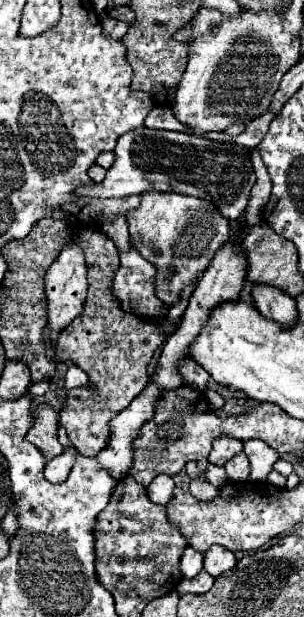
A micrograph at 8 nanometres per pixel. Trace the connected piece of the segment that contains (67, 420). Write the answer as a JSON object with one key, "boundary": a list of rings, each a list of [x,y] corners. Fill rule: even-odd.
{"boundary":[[[84,228],[78,232],[76,242],[82,246],[88,264],[88,298],[78,318],[66,326],[56,338],[56,358],[70,358],[74,366],[88,374],[88,384],[68,392],[68,404],[60,412],[60,422],[68,430],[68,438],[82,456],[96,456],[108,446],[110,420],[124,410],[148,382],[148,362],[154,352],[164,344],[166,336],[158,326],[124,314],[112,296],[112,274],[118,270],[118,250],[114,242],[94,230]]]}

